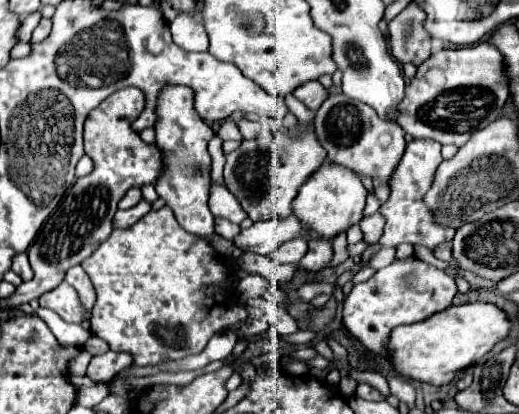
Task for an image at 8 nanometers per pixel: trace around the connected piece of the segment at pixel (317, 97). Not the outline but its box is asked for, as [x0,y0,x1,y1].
[294,81,328,109]

